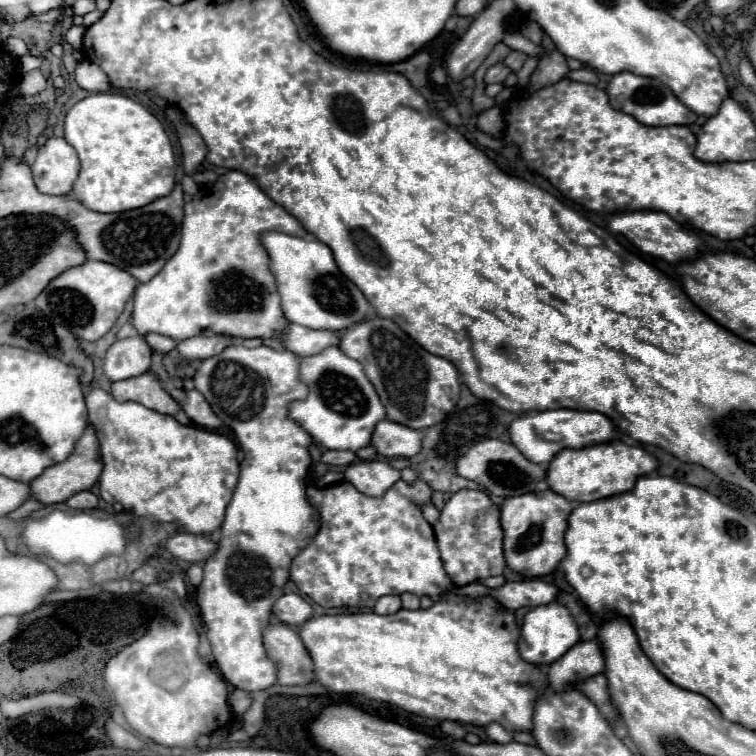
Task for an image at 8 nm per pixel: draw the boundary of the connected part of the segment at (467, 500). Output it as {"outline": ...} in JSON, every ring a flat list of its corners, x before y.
{"outline":[[461,489,445,503,439,519,433,525,439,553,445,571,455,585,467,585,477,579,501,575,505,569,503,557,503,529,499,523,499,507,485,491]]}

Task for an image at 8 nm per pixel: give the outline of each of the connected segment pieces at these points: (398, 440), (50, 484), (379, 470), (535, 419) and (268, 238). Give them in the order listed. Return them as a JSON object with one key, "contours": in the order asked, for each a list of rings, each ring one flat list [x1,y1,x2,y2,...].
{"contours":[[[381,421,375,427,371,445,383,457,413,457,421,451,423,431,397,425,395,421]],[[89,425,85,429,83,437,79,439,79,443,75,445,75,451,71,453,71,457,67,461,63,461,63,463,57,463,57,465,45,469,45,473,31,483,31,493,33,493,35,499,39,499,45,505,53,505,53,503,67,501,69,497,73,497,73,493,91,489,99,481,101,469,103,469,103,465,101,465,97,435,93,433,93,425]],[[359,461,345,469,345,481,349,481,357,491,369,497,381,497,401,479,401,471,393,469,387,461]],[[555,409,555,411,533,411,519,419,515,419,509,427,511,443,529,457,529,461,537,461,539,465,547,465,561,449,583,449,585,445,595,445,603,441,611,441,619,437,617,427,603,413,575,411,575,409]],[[263,233,261,237,271,257,271,271,277,277,277,289,281,295,281,307,289,321,309,329,343,331,349,325,357,325,367,319,369,303,363,293,337,269,331,249,313,239,301,239,285,233]]]}

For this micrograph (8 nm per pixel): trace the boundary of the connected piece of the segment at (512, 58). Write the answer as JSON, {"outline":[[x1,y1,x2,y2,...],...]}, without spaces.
{"outline":[[511,51,511,53,507,55,507,59,505,59,505,65,507,65,509,69,513,69,513,71,519,71,519,69,523,67,525,59,527,59,525,53,521,53,521,51]]}

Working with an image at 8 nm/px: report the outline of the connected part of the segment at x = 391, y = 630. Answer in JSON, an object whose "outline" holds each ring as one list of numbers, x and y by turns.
{"outline":[[449,593,429,609,401,609,393,615,321,615,301,625,299,637,315,663,317,683,325,685,331,693,359,693,439,721,449,719,477,727,487,727,491,721,497,721,511,733,531,731,533,701,541,689,547,689,545,673,523,661,517,653,519,627,515,615,501,611,491,597,473,601]]}

